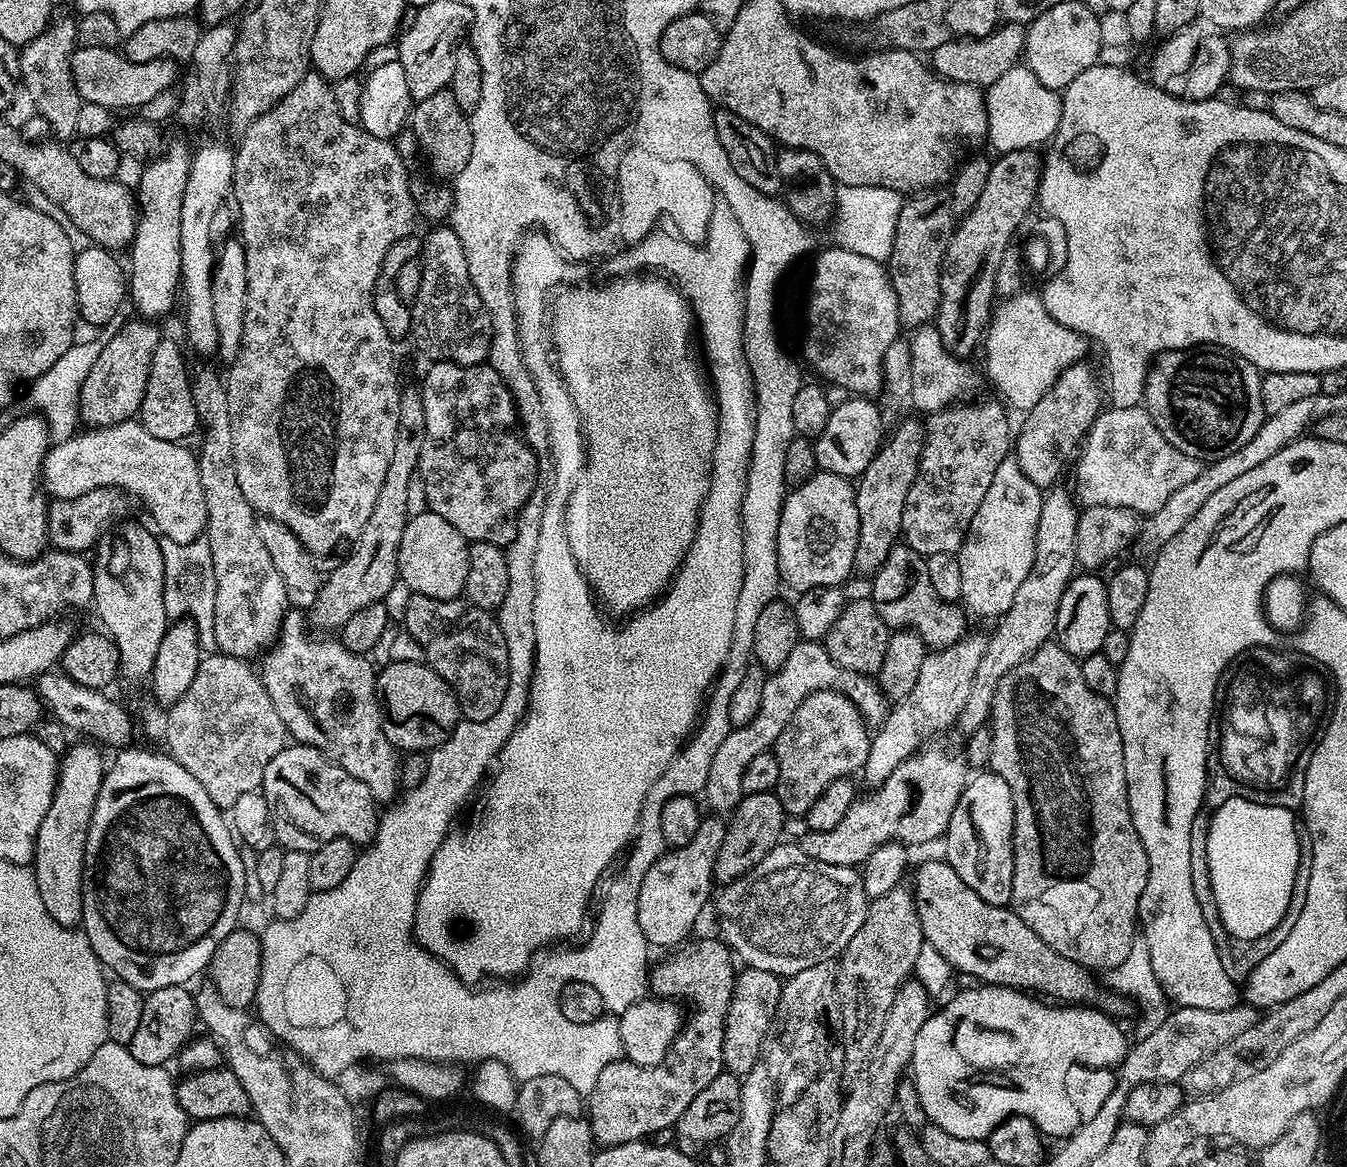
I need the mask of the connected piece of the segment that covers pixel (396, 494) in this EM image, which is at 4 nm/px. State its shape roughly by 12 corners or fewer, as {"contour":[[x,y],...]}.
{"contour":[[417,387],[400,394],[394,454],[366,526],[311,597],[332,634],[398,578],[406,493],[426,443]]}

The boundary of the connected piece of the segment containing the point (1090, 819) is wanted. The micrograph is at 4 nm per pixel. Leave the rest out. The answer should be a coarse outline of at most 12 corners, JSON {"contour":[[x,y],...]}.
{"contour":[[1041,645],[994,690],[1012,911],[1111,970],[1148,859],[1113,701]]}

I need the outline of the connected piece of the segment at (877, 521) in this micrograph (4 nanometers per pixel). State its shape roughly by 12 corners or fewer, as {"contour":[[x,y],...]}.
{"contour":[[904,420],[855,485],[855,571],[875,576],[901,539],[925,425]]}

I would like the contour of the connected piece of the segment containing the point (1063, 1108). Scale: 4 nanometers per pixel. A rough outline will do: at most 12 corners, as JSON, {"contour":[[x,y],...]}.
{"contour":[[997,984],[918,1030],[929,1121],[987,1141],[1090,1122],[1130,1040]]}

